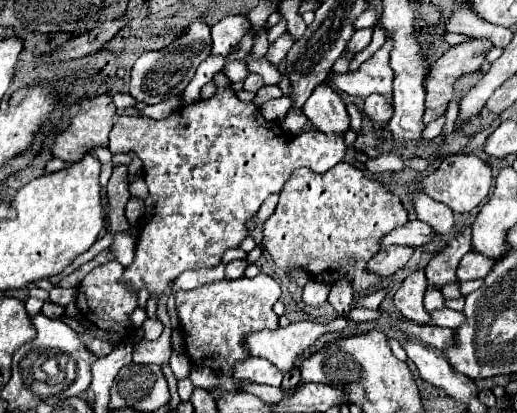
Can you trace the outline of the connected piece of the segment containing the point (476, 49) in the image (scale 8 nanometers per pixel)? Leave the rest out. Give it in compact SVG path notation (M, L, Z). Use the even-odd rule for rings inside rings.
M472 38L458 46L452 46L442 58L438 58L426 78L426 114L424 122L432 122L444 116L452 98L452 84L464 72L480 70L486 60L486 52L494 48L488 38Z

